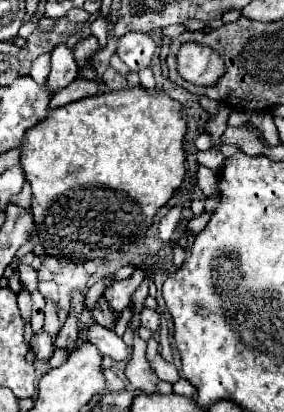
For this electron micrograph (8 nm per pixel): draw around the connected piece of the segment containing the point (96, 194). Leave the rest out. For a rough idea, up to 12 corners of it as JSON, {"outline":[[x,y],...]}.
{"outline":[[162,89],[52,109],[20,147],[54,257],[136,243],[186,177]]}

